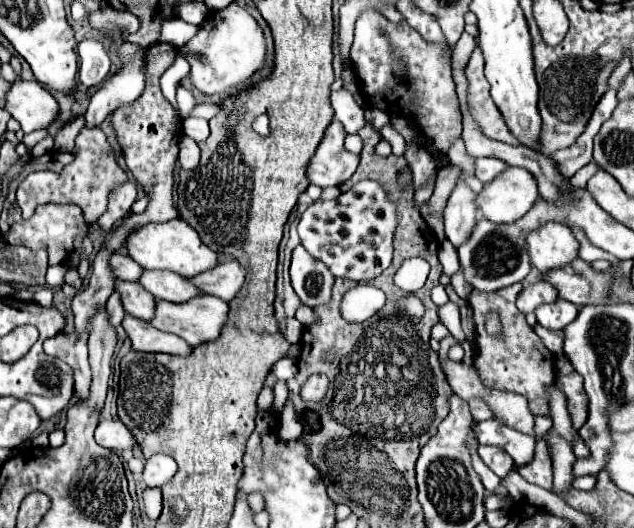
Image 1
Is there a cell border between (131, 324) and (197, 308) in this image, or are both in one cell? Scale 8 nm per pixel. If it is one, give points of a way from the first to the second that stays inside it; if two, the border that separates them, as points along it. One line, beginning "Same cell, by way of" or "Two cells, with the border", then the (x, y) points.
Two cells, with the border (151, 321), (159, 330), (178, 335), (178, 337), (184, 339), (193, 348)

